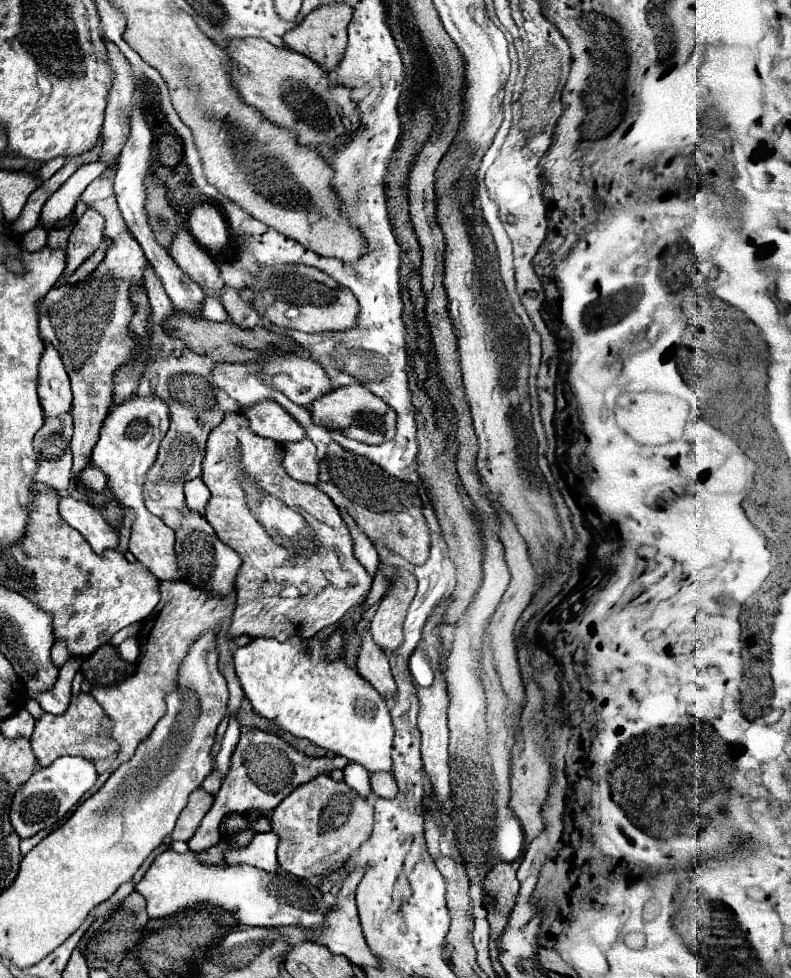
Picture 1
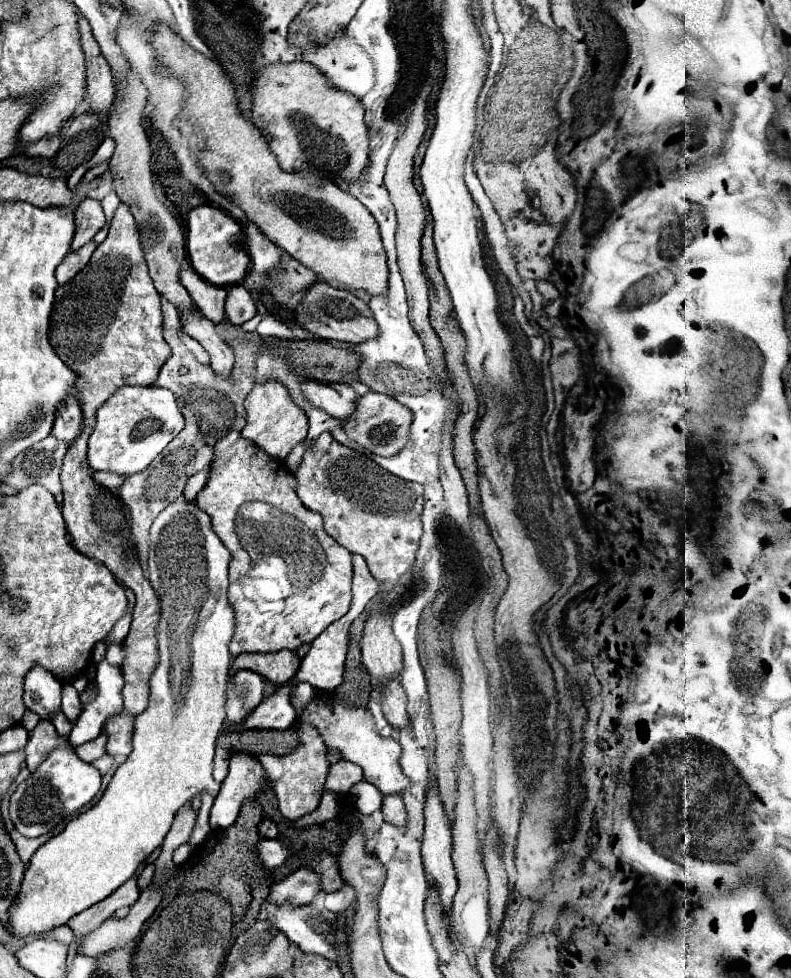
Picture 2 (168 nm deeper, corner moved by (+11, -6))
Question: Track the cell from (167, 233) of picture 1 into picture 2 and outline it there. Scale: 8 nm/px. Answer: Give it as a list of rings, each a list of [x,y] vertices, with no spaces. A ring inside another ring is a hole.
[[[130,71],[126,93],[124,93],[120,105],[116,107],[114,115],[110,117],[110,137],[116,141],[116,151],[110,161],[110,171],[114,177],[114,191],[118,193],[120,201],[132,209],[132,215],[134,215],[138,231],[140,231],[140,243],[142,243],[146,263],[150,269],[150,277],[154,281],[156,291],[162,293],[176,307],[194,309],[196,305],[192,303],[188,291],[178,281],[178,271],[182,267],[182,261],[186,259],[184,233],[182,233],[176,217],[168,211],[164,201],[158,197],[156,187],[152,183],[150,143],[148,143],[144,127],[142,127],[142,111],[146,107],[146,97],[148,97],[148,91],[146,91],[144,83],[138,79],[138,75],[134,71]]]

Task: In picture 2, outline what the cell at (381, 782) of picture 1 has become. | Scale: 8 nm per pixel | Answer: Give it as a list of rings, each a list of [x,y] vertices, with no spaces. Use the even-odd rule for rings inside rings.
[[[384,795],[382,797],[382,813],[388,823],[404,825],[406,823],[406,811],[400,795]]]

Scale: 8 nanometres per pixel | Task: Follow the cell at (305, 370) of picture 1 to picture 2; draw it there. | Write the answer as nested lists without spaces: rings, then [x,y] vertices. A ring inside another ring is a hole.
[[[306,379],[300,383],[300,389],[302,389],[302,395],[314,407],[326,411],[330,417],[336,417],[336,419],[346,419],[354,411],[354,401],[358,397],[344,383],[324,383],[324,381]]]

